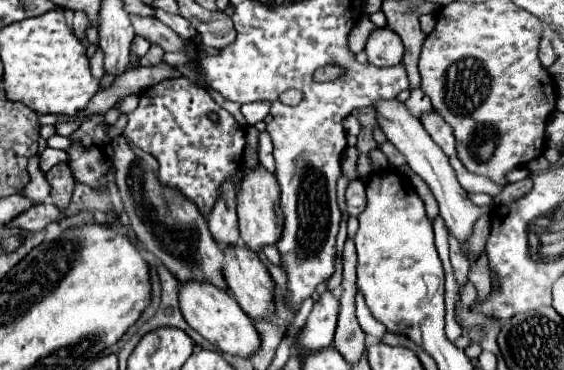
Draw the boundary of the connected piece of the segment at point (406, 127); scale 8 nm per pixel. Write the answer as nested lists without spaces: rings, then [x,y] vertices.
[[[379,99],[375,101],[373,105],[375,109],[375,117],[377,117],[377,123],[381,127],[381,131],[385,133],[385,137],[397,147],[397,151],[407,159],[407,165],[417,173],[421,175],[427,185],[431,187],[437,203],[439,203],[439,209],[441,209],[441,217],[445,219],[445,225],[447,225],[447,231],[459,241],[459,247],[461,247],[461,255],[465,255],[469,259],[469,263],[475,263],[477,261],[477,253],[471,253],[469,251],[469,237],[473,233],[473,225],[475,221],[489,213],[495,205],[503,205],[503,203],[513,203],[517,197],[523,197],[527,191],[531,191],[533,187],[533,181],[527,177],[523,181],[517,181],[517,183],[511,183],[503,189],[501,195],[495,195],[491,205],[485,205],[485,207],[477,207],[469,201],[465,189],[459,185],[459,181],[455,179],[455,171],[451,171],[451,165],[447,163],[447,155],[443,151],[439,151],[437,143],[427,135],[425,127],[421,125],[421,121],[417,117],[413,117],[409,113],[409,109],[405,107],[405,103],[397,101],[397,99]]]

